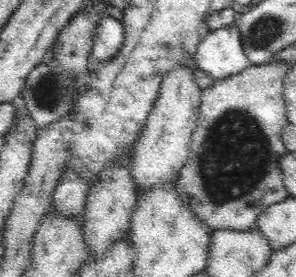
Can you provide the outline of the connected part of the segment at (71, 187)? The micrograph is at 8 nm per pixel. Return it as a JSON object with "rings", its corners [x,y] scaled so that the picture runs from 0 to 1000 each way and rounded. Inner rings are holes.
{"rings":[[[230,606],[220,628],[206,628],[193,679],[176,704],[176,740],[199,780],[264,780],[280,773],[287,715],[301,690],[301,664],[257,614]]]}

